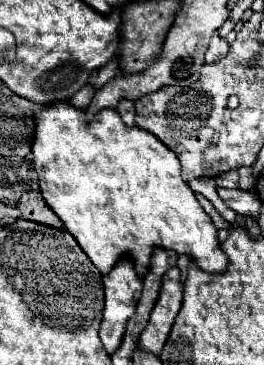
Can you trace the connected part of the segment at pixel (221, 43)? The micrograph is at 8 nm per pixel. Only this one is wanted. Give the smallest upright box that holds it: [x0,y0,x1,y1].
[205,33,229,63]

